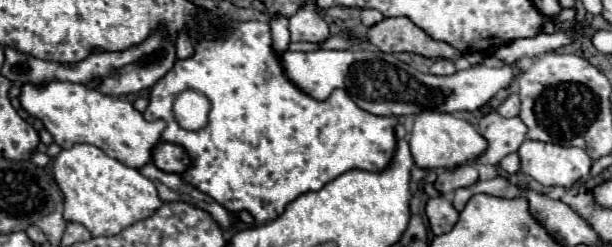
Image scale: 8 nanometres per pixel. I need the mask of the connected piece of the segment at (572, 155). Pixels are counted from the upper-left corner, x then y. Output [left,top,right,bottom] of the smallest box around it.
[517,139,591,189]

